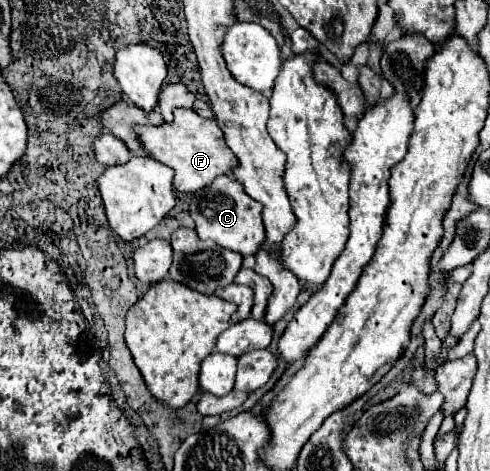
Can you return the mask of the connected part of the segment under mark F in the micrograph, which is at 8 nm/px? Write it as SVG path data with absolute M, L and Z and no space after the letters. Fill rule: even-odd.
M166 84L160 90L160 100L156 110L164 116L164 124L160 126L136 126L134 132L146 150L146 154L170 168L174 168L174 188L178 192L198 192L208 186L216 176L228 174L232 166L236 166L236 156L228 150L222 130L218 128L216 120L200 118L192 108L196 96L188 92L184 84ZM174 108L174 120L172 120Z

